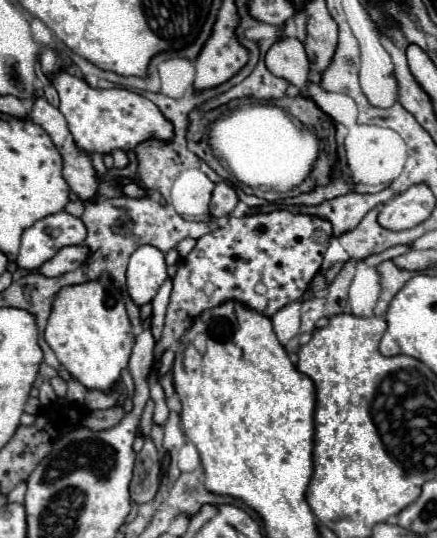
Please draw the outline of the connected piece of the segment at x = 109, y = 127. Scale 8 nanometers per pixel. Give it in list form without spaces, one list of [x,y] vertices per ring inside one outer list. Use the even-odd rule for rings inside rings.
[[[57,72],[57,76],[53,78],[53,86],[59,92],[61,98],[59,110],[69,124],[75,144],[89,154],[111,152],[113,148],[133,150],[139,142],[151,136],[163,140],[173,138],[171,124],[161,116],[159,108],[139,92],[127,88],[109,88],[109,90],[93,88],[85,80],[75,78],[67,72]]]

